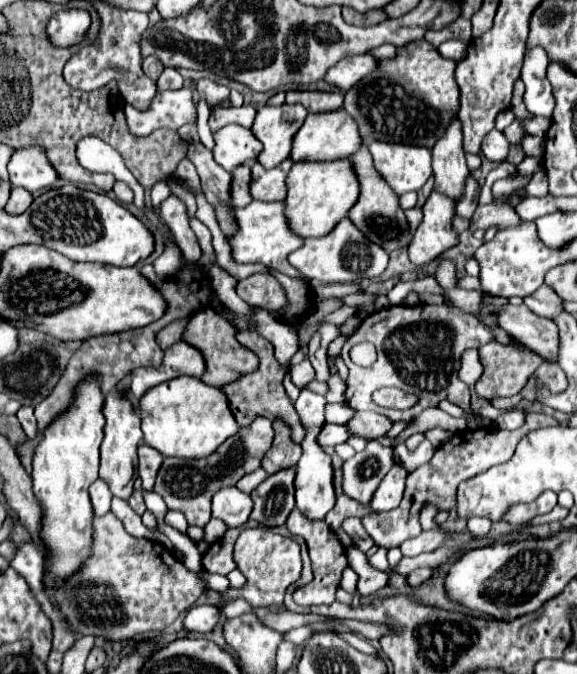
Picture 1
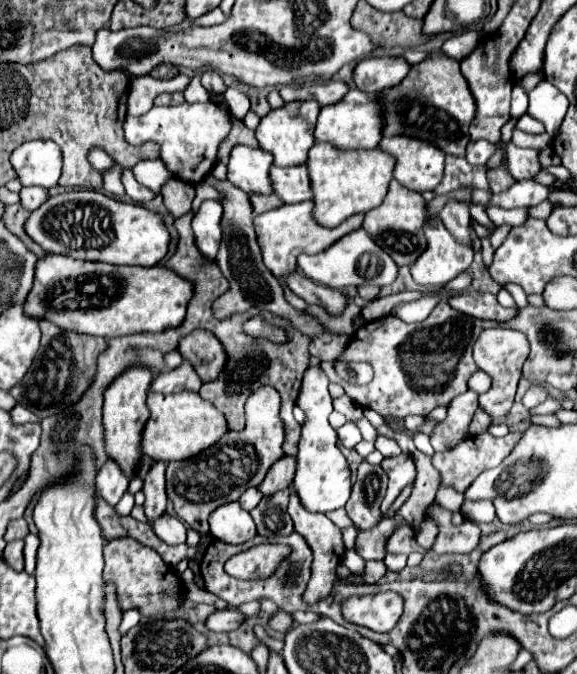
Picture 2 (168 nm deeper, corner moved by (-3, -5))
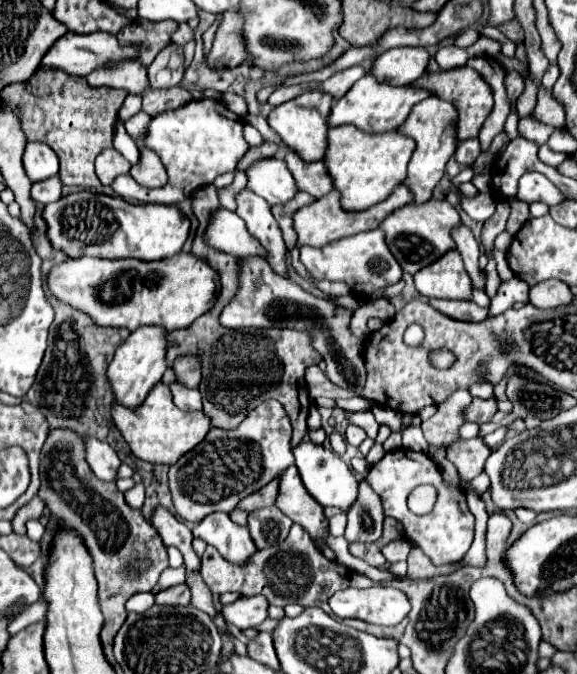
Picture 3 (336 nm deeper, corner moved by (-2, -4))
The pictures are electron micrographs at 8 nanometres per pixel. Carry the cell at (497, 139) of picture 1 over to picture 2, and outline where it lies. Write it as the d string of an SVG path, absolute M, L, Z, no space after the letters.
M480 140L480 142L470 142L466 146L466 160L468 164L472 166L486 166L488 158L496 152L496 146L486 142L486 140Z

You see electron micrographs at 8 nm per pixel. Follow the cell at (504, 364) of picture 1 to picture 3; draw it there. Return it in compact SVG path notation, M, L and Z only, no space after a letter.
M491 397L491 399L473 399L471 407L465 411L467 415L467 421L473 421L473 423L487 423L491 421L491 417L497 413L497 397Z

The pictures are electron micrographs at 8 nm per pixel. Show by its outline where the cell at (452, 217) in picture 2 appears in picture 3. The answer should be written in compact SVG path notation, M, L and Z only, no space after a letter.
M461 223L461 225L455 227L455 231L453 231L453 239L455 239L457 251L459 251L461 257L463 257L465 269L467 269L473 285L483 289L483 287L485 287L485 281L481 279L481 269L479 269L479 255L481 255L481 251L479 251L479 243L477 243L477 239L473 237L471 229Z

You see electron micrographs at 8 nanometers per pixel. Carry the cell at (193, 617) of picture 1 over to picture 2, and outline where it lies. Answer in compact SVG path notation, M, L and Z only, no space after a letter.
M216 610L212 616L208 616L206 626L212 632L230 632L236 630L246 620L246 614L240 610Z

